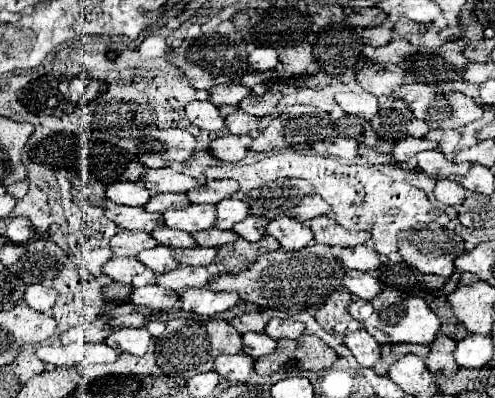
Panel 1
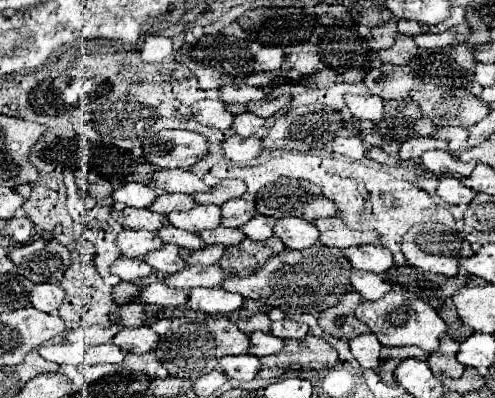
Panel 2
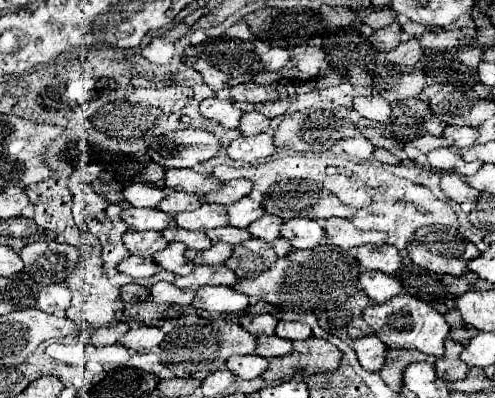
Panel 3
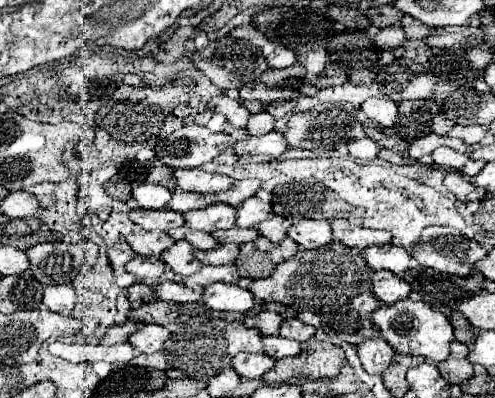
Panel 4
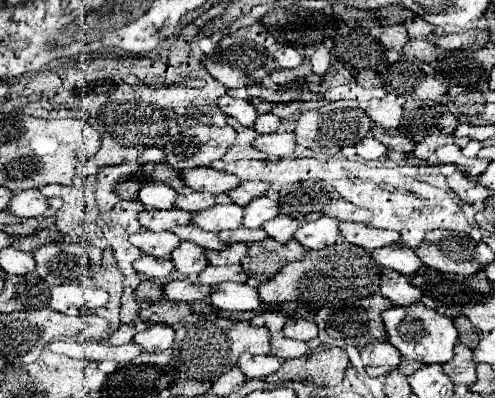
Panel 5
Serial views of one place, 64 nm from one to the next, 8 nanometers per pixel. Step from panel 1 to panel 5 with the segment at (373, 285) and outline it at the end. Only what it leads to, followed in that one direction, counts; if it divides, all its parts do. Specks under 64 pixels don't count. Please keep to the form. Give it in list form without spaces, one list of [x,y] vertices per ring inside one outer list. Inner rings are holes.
[[[386,270],[380,274],[380,294],[396,306],[420,302],[420,296],[422,296],[422,292],[416,286],[412,286],[406,280],[406,276],[400,276],[398,272],[392,272],[392,270]]]

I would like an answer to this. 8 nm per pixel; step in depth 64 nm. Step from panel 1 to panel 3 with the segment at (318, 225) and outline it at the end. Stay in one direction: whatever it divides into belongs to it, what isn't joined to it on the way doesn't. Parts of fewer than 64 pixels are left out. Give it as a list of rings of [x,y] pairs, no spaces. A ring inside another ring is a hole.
[[[328,218],[324,220],[324,232],[326,232],[326,242],[340,246],[344,250],[352,246],[362,246],[362,244],[384,244],[386,234],[384,232],[362,232],[356,230],[348,220],[344,218]]]

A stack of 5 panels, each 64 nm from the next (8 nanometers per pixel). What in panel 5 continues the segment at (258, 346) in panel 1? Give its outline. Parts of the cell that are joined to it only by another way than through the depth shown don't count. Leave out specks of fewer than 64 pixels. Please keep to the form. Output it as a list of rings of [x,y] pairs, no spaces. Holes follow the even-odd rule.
[[[270,338],[270,354],[278,356],[282,360],[286,358],[300,358],[310,352],[310,346],[300,340],[288,340],[288,338]]]

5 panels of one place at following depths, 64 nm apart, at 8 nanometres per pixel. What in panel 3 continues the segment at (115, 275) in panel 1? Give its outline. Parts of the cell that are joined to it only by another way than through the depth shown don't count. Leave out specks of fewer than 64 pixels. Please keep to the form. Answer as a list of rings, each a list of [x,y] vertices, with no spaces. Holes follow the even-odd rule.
[[[128,256],[124,258],[120,264],[118,264],[120,272],[130,276],[132,280],[138,280],[138,278],[150,278],[154,274],[160,272],[160,266],[158,264],[152,264],[150,258],[136,258],[136,256]]]

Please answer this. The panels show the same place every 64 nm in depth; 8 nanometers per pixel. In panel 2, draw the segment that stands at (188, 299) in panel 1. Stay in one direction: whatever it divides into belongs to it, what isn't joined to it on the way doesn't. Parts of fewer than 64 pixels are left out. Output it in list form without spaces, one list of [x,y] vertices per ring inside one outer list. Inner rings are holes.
[[[192,288],[188,292],[188,308],[206,314],[228,314],[242,306],[244,298],[240,294],[226,292],[222,288]]]

